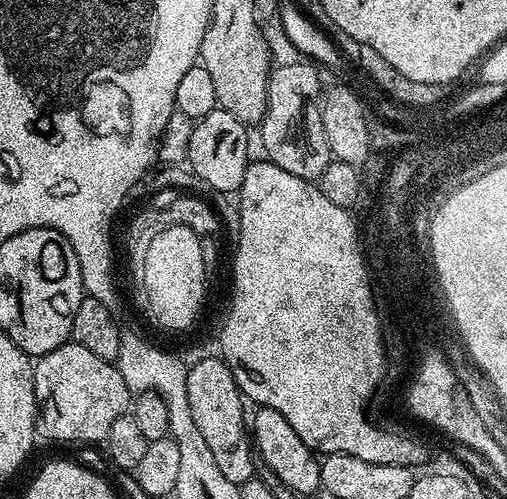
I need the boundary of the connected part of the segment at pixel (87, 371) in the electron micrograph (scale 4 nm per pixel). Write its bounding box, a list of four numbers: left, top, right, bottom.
[32,340,130,443]

